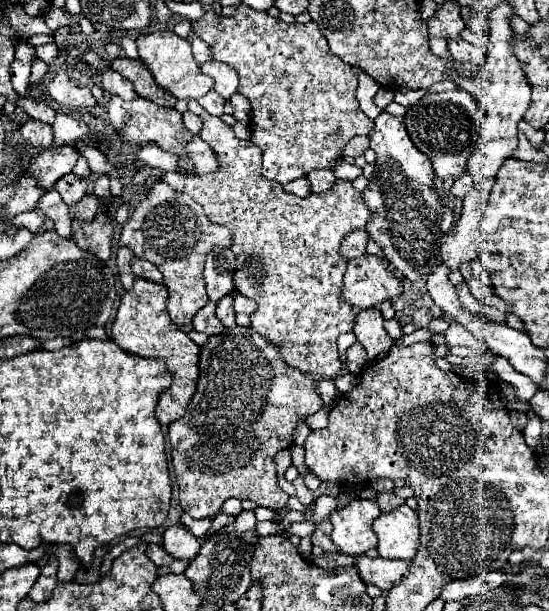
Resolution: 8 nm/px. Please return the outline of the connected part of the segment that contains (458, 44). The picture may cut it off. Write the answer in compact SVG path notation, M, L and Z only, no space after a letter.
M461 37L447 39L447 49L449 49L451 57L453 57L455 61L461 61L461 63L471 61L471 63L475 63L477 67L481 67L481 65L485 63L485 59L487 59L487 51L483 51L483 49L471 45L471 43L467 43L467 41L463 41Z

